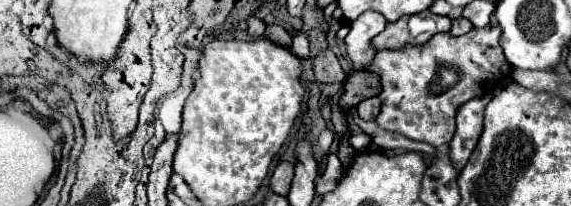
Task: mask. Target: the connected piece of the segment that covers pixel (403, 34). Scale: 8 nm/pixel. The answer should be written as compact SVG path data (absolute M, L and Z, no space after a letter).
M403 18L403 20L397 20L397 22L387 22L387 28L373 38L373 46L377 50L385 50L385 48L395 50L395 48L401 48L403 44L423 44L423 42L429 40L427 34L421 34L417 38L411 36L407 22L409 22L409 18Z

